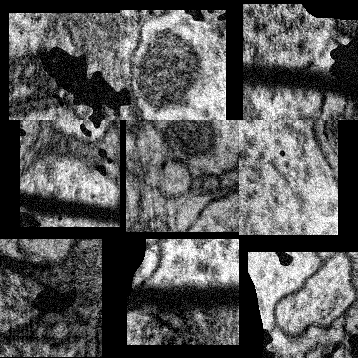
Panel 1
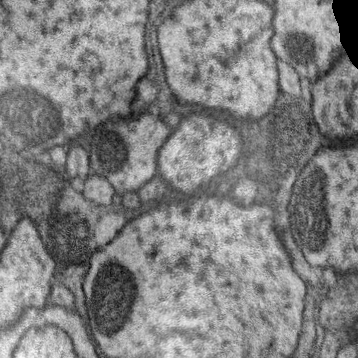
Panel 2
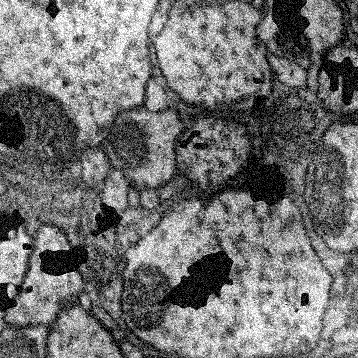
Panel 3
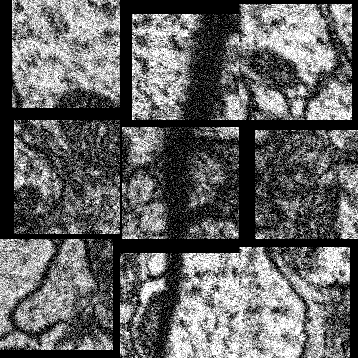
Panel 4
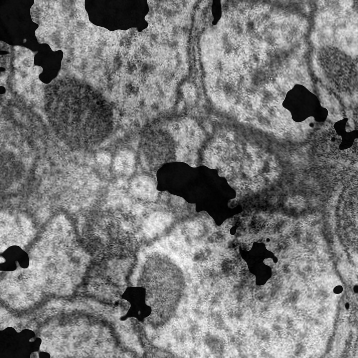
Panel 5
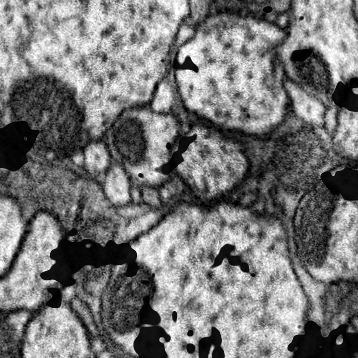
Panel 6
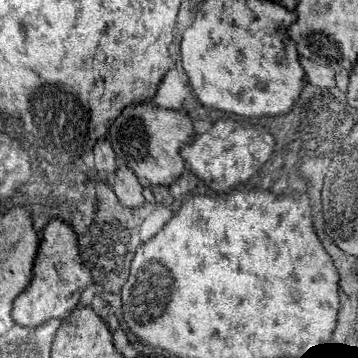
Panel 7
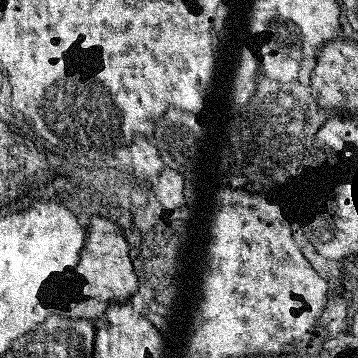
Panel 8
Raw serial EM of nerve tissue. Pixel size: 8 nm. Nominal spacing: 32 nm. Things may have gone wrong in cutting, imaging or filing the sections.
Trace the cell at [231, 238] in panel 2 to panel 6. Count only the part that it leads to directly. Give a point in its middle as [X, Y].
[213, 294]

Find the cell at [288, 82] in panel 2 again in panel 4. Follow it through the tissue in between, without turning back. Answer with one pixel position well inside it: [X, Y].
[269, 100]

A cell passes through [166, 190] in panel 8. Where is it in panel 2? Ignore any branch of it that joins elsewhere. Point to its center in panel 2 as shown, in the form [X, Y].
[98, 190]

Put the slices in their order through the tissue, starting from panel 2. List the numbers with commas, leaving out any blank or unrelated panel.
2, 5, 1, 4, 7, 6, 3, 8

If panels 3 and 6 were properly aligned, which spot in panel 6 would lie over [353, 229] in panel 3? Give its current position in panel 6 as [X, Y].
[335, 259]

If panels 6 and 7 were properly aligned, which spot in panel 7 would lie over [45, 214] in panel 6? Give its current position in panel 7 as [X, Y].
[60, 219]

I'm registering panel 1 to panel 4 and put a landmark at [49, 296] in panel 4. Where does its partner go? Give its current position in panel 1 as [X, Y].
[306, 300]

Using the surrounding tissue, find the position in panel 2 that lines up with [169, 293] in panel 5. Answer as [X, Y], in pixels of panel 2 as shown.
[121, 298]

